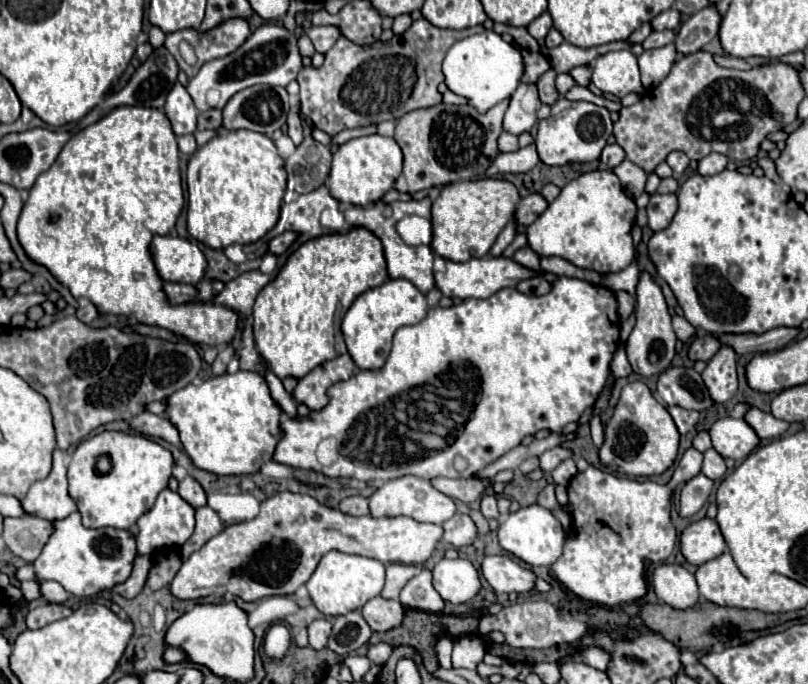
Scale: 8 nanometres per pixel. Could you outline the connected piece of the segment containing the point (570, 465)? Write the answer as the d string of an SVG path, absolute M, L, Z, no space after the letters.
M566 459L566 461L562 461L562 463L552 471L552 479L554 479L558 485L564 485L564 487L566 487L576 473L578 473L576 461L574 461L574 459Z

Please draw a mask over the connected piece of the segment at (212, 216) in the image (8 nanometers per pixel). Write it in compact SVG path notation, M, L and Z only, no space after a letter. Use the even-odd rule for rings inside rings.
M238 129L216 135L188 161L188 233L212 249L224 249L232 243L254 243L278 221L280 203L286 191L284 159L278 155L274 141L262 133Z

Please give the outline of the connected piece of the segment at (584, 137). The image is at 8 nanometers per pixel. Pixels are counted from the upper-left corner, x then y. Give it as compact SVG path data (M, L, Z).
M566 97L558 99L552 107L548 119L538 123L536 149L540 159L546 165L566 165L566 163L588 163L600 157L600 151L612 135L612 119L606 107L598 107L588 101L568 101Z

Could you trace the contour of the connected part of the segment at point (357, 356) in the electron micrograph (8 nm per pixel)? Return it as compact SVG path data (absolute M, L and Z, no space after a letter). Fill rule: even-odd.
M388 279L380 287L368 289L352 303L342 321L342 333L350 357L360 369L382 367L392 349L392 335L396 333L396 329L420 323L426 317L426 311L426 297L408 279Z

